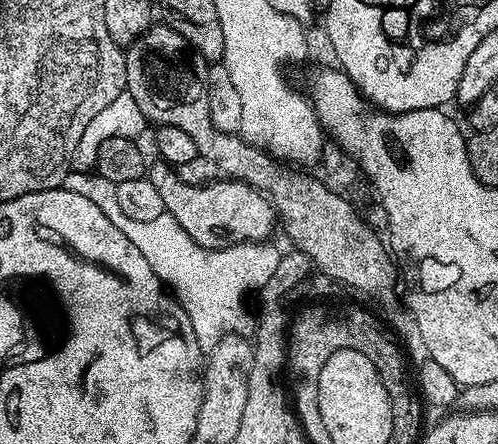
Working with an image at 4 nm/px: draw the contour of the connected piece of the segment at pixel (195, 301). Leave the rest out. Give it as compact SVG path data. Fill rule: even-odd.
M96 171L74 172L65 175L63 185L71 194L83 194L83 198L95 202L132 244L147 258L147 266L155 270L161 283L171 293L173 299L179 301L187 318L191 318L191 330L199 342L202 353L207 354L222 338L230 334L245 334L252 329L255 320L251 308L245 305L245 295L256 293L275 274L275 266L279 266L283 252L273 242L250 242L248 244L232 244L226 248L204 248L196 244L175 222L175 218L163 215L151 222L131 222L123 210L119 210L117 201L117 185L107 182L107 178L98 176Z

